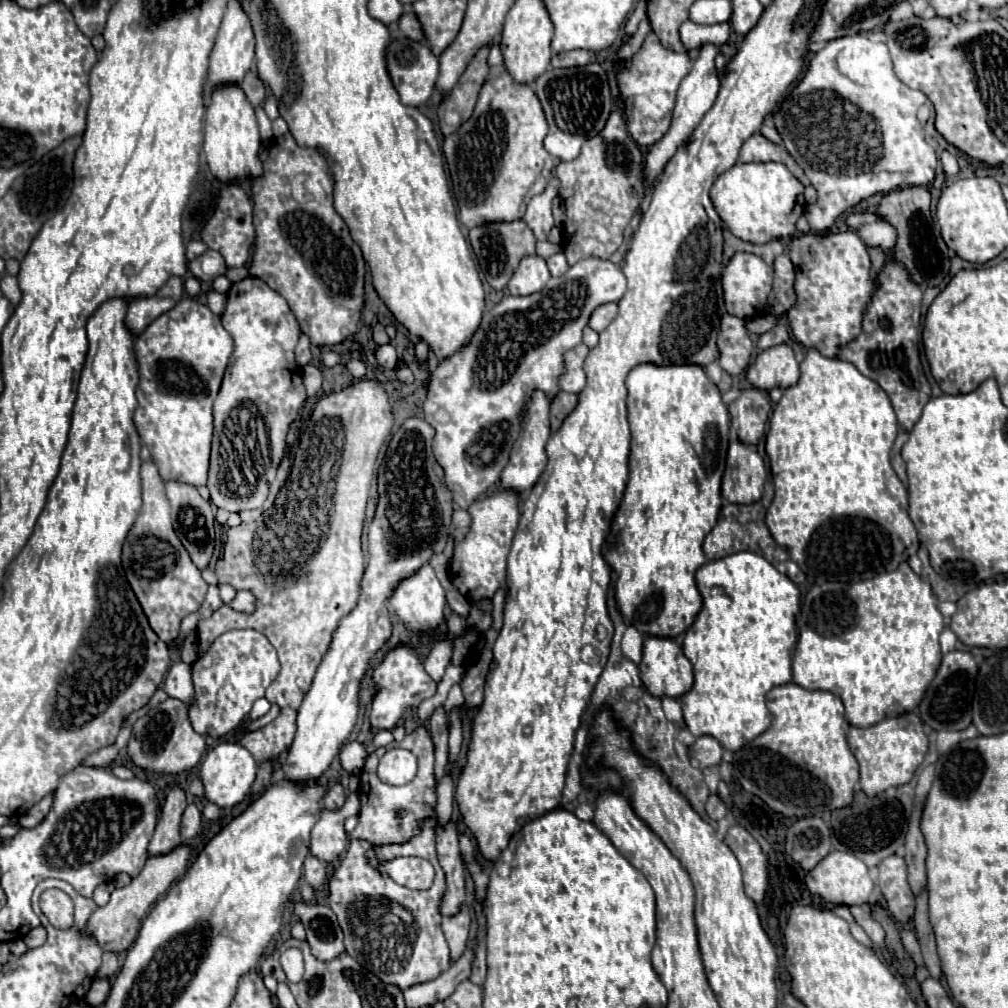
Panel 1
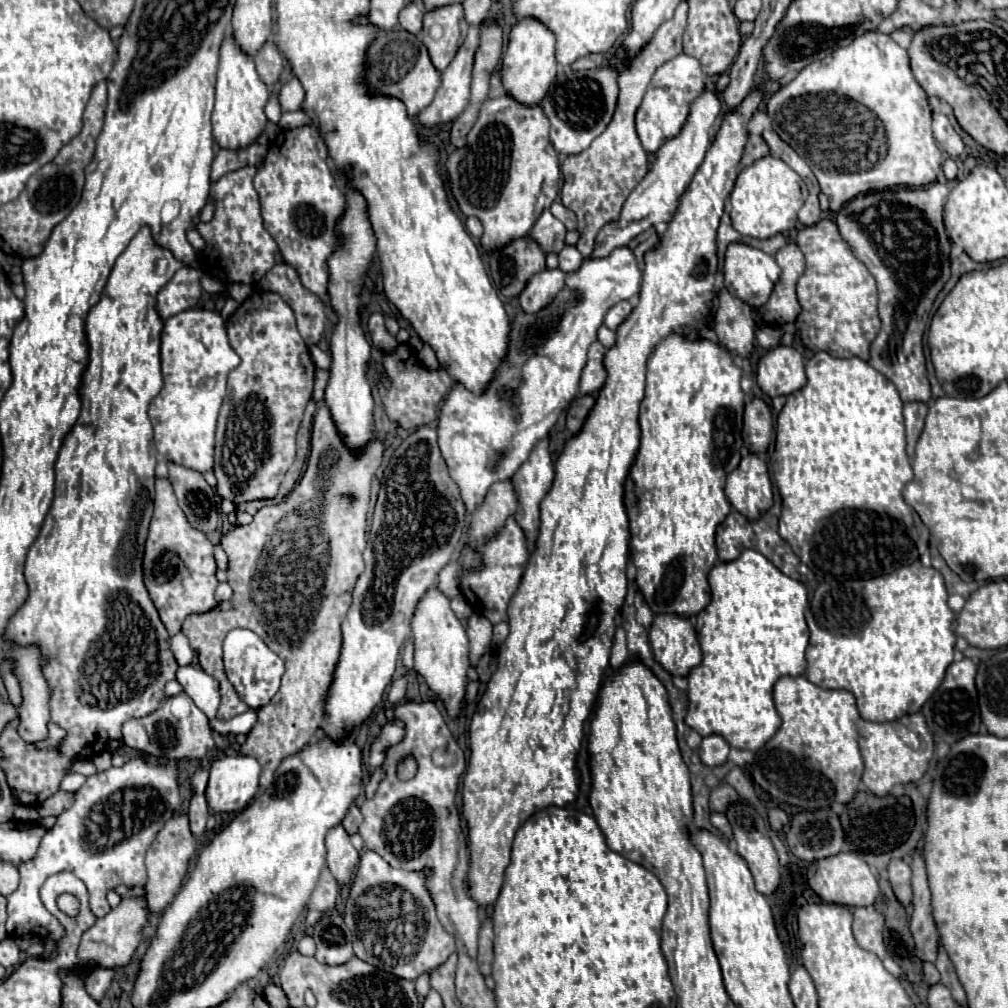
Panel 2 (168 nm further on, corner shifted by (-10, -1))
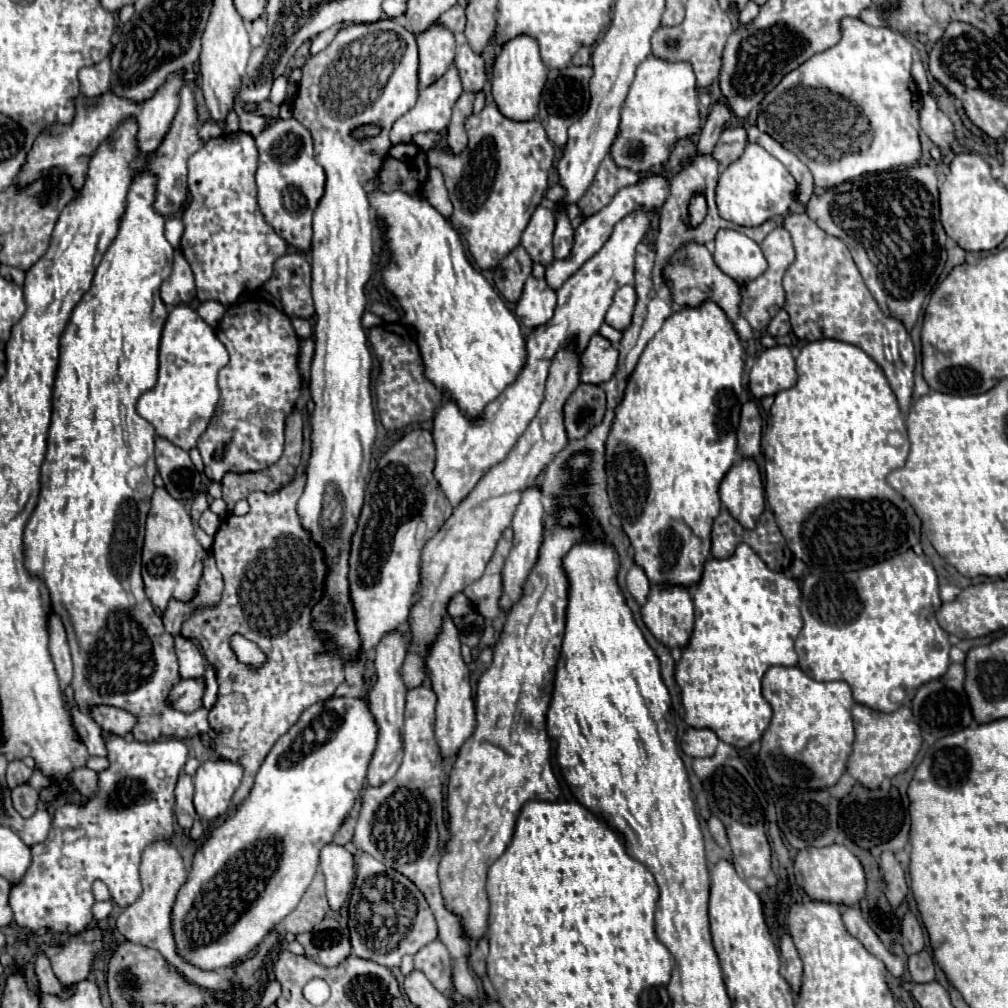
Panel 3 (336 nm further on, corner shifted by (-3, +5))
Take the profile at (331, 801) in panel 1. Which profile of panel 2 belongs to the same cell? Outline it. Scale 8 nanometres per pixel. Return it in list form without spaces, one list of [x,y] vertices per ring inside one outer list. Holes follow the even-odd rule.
[[[353,802],[353,804],[351,804],[351,808],[349,808],[349,812],[347,812],[347,816],[343,818],[343,826],[345,826],[345,830],[347,830],[349,834],[353,834],[353,832],[357,832],[357,828],[359,828],[361,820],[363,820],[363,816],[361,816],[361,812],[359,812],[357,804]]]

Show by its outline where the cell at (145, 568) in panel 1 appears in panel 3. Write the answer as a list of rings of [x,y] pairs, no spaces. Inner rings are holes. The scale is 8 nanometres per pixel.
[[[156,488],[152,496],[152,508],[146,520],[146,540],[142,552],[142,578],[146,594],[152,600],[158,614],[164,612],[170,598],[190,600],[196,594],[198,580],[202,576],[202,546],[194,536],[194,526],[186,508],[172,498],[164,488]]]

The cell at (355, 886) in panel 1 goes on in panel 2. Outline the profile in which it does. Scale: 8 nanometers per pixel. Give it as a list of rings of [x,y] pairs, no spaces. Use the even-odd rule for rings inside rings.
[[[365,850],[361,854],[361,864],[357,868],[355,880],[349,890],[345,904],[345,922],[353,934],[353,952],[357,958],[373,964],[379,970],[387,970],[405,980],[417,980],[421,974],[429,974],[433,968],[441,966],[455,952],[455,938],[445,932],[435,914],[433,898],[427,890],[431,870],[397,870],[391,868],[377,852]]]

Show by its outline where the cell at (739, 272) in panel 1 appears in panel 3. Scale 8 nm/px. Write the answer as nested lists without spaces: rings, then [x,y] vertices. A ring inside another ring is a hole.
[[[720,230],[714,244],[714,262],[738,284],[746,284],[764,272],[766,258],[760,246],[746,234],[738,230]]]

